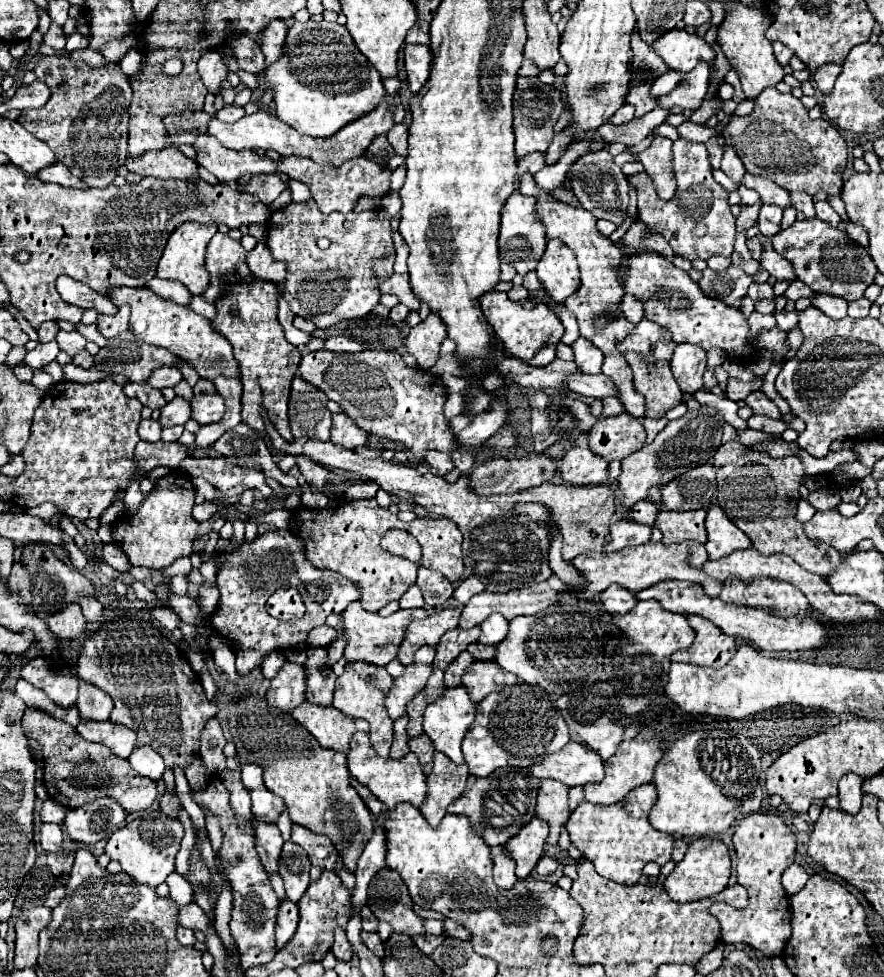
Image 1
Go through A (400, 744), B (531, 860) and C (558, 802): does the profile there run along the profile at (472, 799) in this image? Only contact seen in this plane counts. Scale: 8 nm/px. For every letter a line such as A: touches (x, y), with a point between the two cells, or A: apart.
A: apart
B: touches (518, 831)
C: touches (536, 797)

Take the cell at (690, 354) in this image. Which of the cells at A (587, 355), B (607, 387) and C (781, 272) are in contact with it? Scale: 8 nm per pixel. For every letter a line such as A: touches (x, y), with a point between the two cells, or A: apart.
A: apart
B: apart
C: apart

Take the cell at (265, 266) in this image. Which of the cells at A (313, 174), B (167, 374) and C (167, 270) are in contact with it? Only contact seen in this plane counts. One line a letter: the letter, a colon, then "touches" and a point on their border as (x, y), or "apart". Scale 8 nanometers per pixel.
A: apart
B: apart
C: apart

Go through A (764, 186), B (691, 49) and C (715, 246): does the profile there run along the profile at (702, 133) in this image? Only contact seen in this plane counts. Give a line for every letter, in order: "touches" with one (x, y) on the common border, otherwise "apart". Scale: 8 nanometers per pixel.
A: apart
B: apart
C: touches (691, 140)

